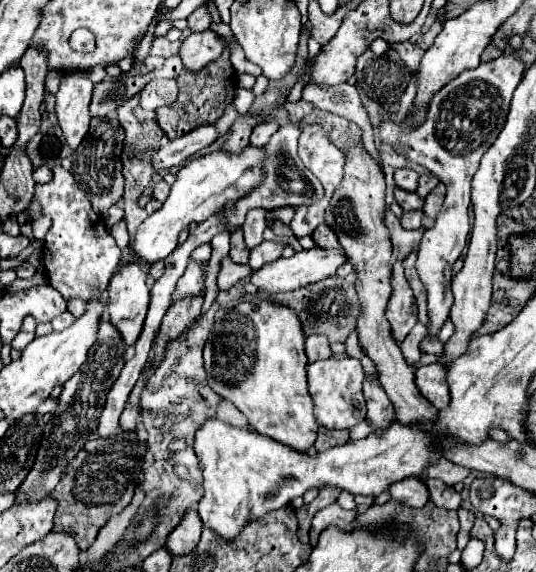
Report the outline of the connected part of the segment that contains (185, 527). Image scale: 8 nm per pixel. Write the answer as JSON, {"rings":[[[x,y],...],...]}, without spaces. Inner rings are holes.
{"rings":[[[189,509],[187,517],[183,517],[183,521],[171,531],[167,539],[169,551],[173,555],[183,555],[195,549],[201,537],[201,529],[203,529],[203,523],[199,521],[199,513],[195,513],[195,509]]]}

